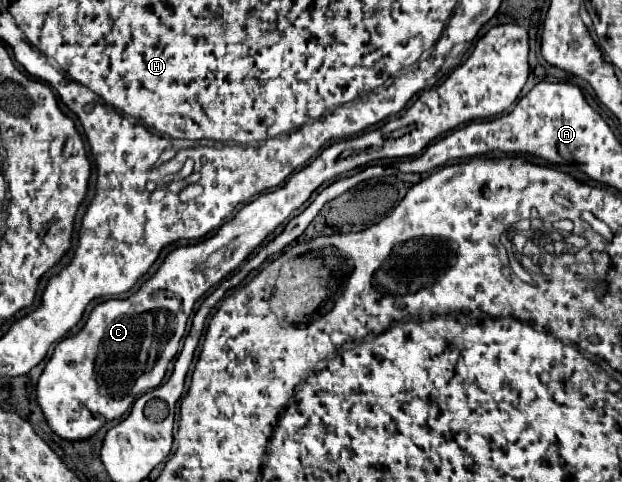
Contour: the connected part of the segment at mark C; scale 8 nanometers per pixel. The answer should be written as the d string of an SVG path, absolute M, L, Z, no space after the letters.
M498 24L490 28L476 42L472 56L458 66L444 84L422 92L418 100L400 116L386 120L376 130L330 144L314 162L292 174L284 186L264 192L242 206L238 214L224 222L214 236L196 244L174 248L164 258L156 274L152 274L136 294L100 302L90 312L80 332L58 342L38 380L38 404L52 432L66 440L90 438L108 420L126 414L140 394L156 388L162 382L170 360L178 352L180 338L186 332L186 322L194 312L194 304L210 288L232 274L326 180L358 166L366 166L374 160L416 156L434 138L458 128L464 122L504 114L516 102L528 80L528 52L530 36L524 26Z

